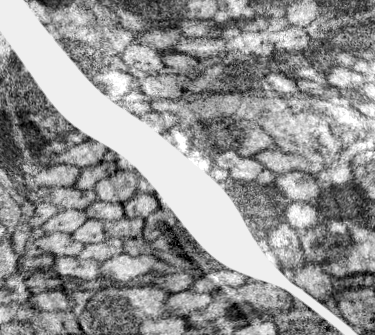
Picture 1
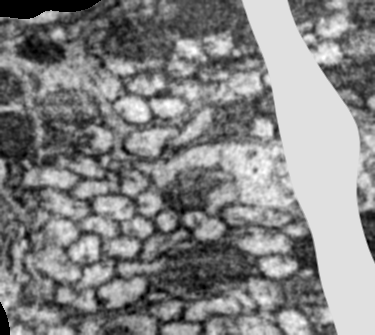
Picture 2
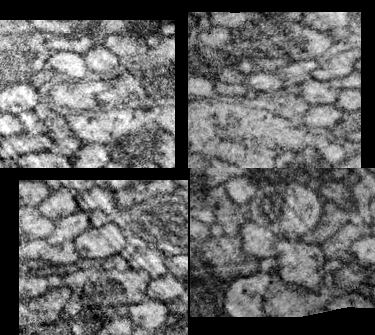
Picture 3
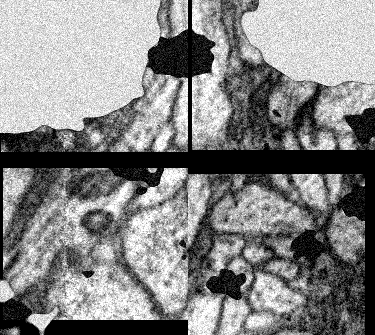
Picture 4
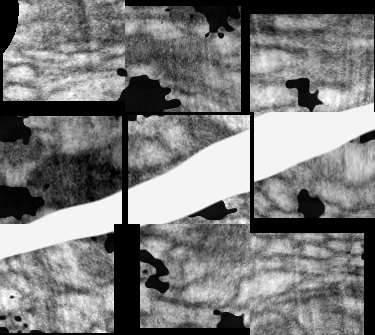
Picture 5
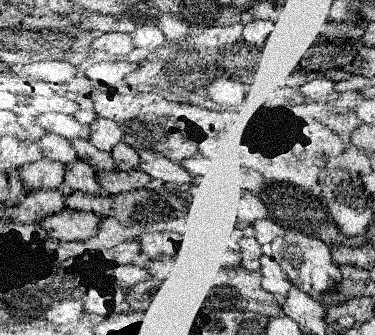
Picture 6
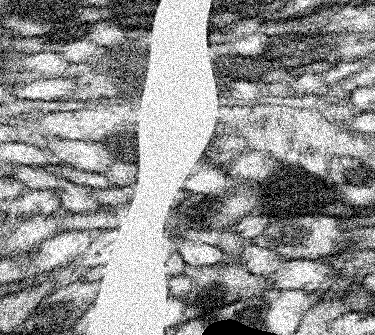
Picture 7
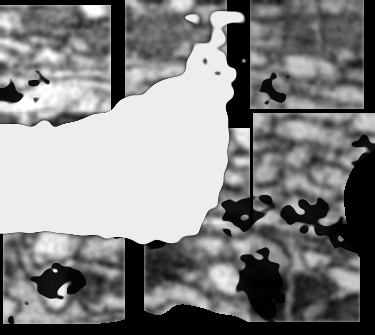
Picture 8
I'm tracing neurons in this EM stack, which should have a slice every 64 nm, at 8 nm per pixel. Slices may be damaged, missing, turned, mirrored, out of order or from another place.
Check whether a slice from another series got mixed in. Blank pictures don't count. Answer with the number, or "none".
4

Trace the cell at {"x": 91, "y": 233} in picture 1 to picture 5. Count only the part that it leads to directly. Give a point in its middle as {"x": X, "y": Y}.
{"x": 312, "y": 250}

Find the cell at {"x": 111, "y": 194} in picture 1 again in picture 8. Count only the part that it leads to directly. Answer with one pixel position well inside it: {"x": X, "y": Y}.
{"x": 324, "y": 135}

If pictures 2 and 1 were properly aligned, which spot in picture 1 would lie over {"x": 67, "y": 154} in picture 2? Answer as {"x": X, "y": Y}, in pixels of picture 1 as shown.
{"x": 52, "y": 151}

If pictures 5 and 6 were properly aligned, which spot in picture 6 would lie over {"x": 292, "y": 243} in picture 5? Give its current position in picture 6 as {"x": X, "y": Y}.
{"x": 76, "y": 168}

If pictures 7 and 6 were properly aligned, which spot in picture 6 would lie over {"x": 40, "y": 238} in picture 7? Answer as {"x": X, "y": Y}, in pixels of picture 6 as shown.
{"x": 39, "y": 211}

